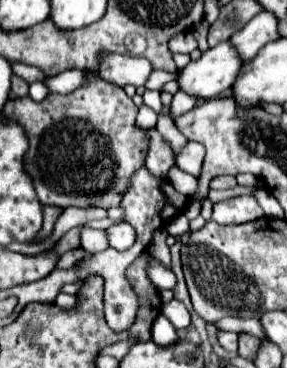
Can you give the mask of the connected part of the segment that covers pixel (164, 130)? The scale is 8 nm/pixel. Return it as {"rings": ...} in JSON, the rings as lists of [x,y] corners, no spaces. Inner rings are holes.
{"rings":[[[160,116],[158,122],[156,122],[156,130],[160,130],[160,134],[172,144],[176,154],[180,152],[180,148],[186,146],[186,138],[180,134],[180,130],[176,128],[176,124],[172,122],[170,116]]]}

